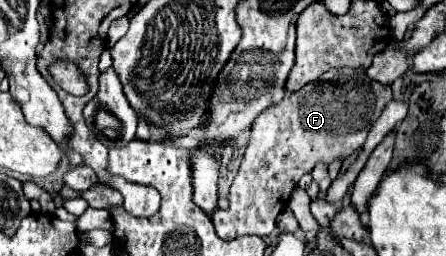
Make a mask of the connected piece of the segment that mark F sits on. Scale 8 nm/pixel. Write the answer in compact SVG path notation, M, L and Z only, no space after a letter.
M349 67L329 69L321 79L307 83L303 89L295 93L287 93L285 99L267 107L267 111L259 113L255 123L251 125L249 143L239 165L239 171L229 189L229 207L217 209L211 213L211 221L221 239L235 239L243 235L259 235L267 237L275 229L277 215L287 207L291 191L297 187L301 175L311 173L317 163L331 163L335 159L347 159L351 153L363 147L371 125L381 115L383 107L393 99L391 85L381 85L375 79L367 77Z

